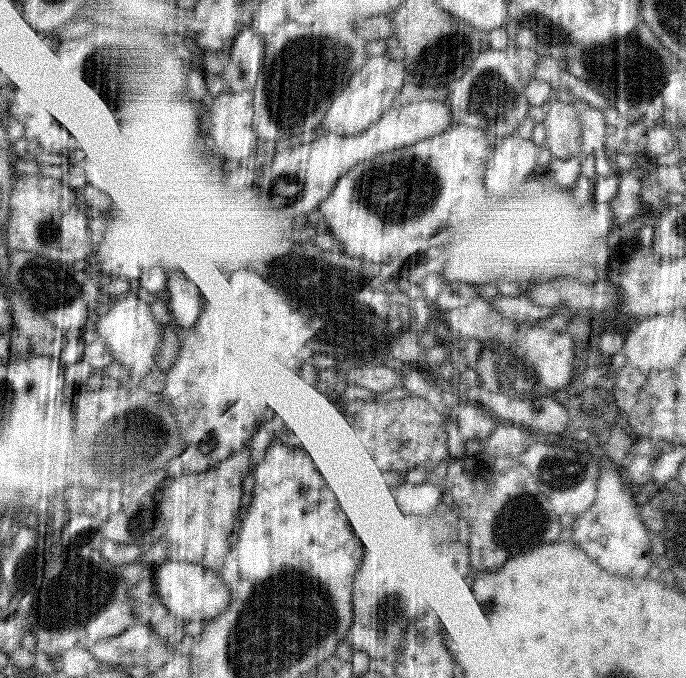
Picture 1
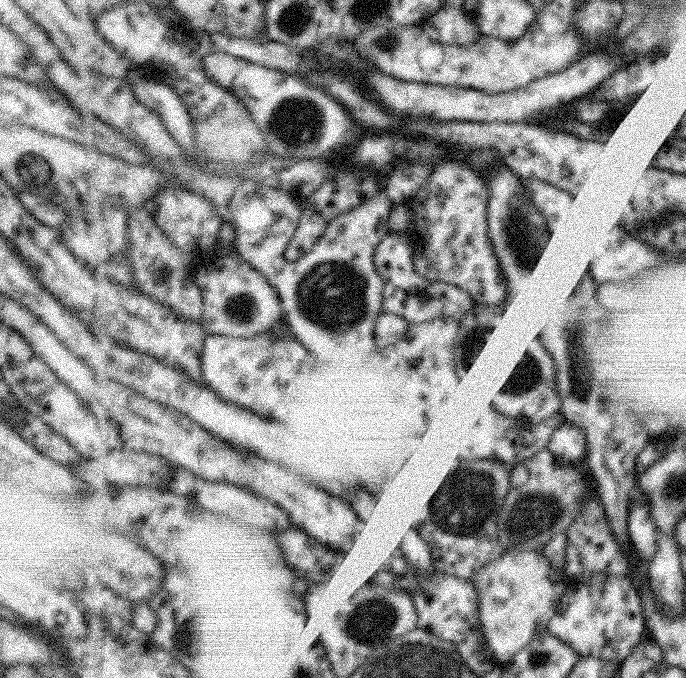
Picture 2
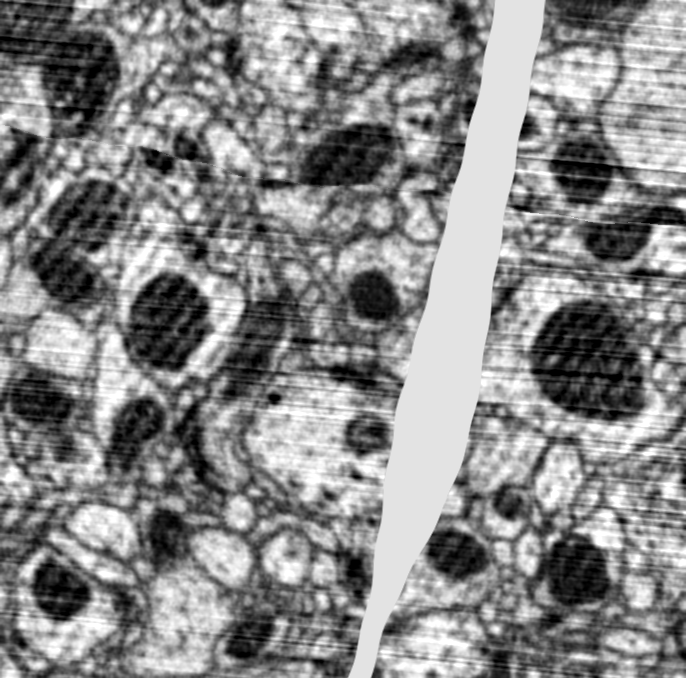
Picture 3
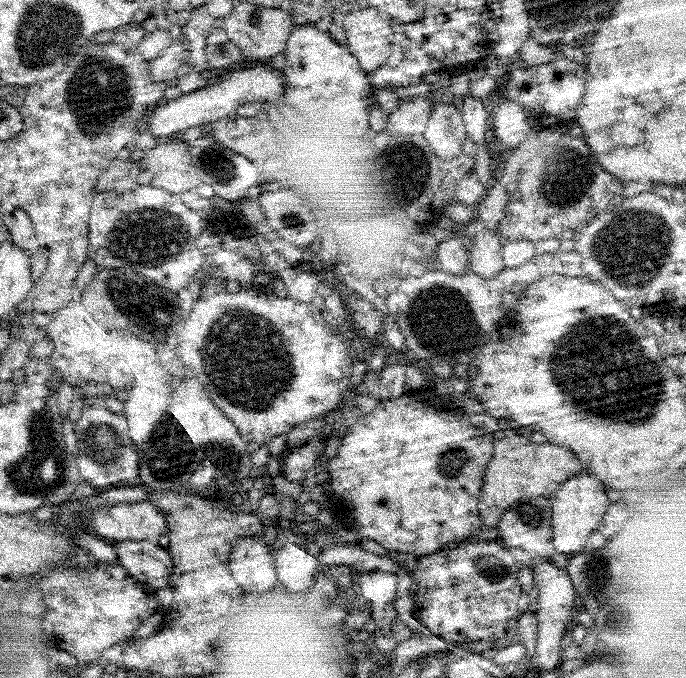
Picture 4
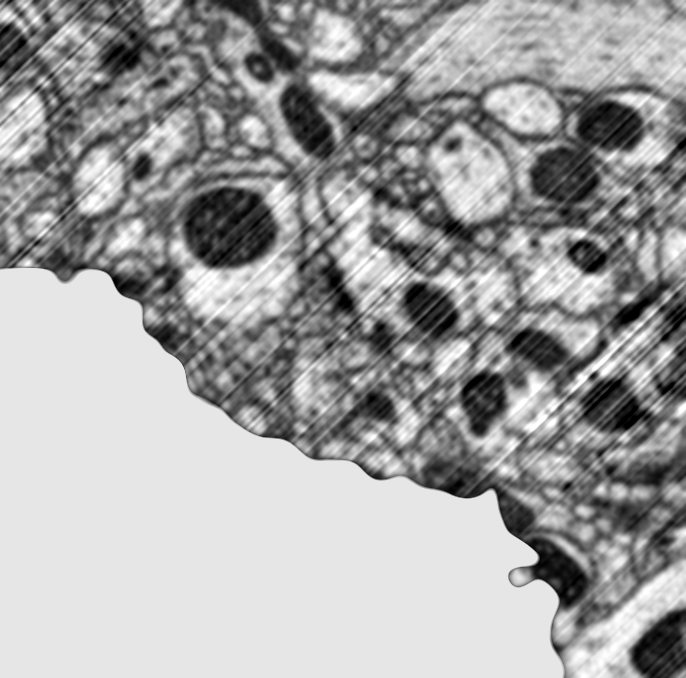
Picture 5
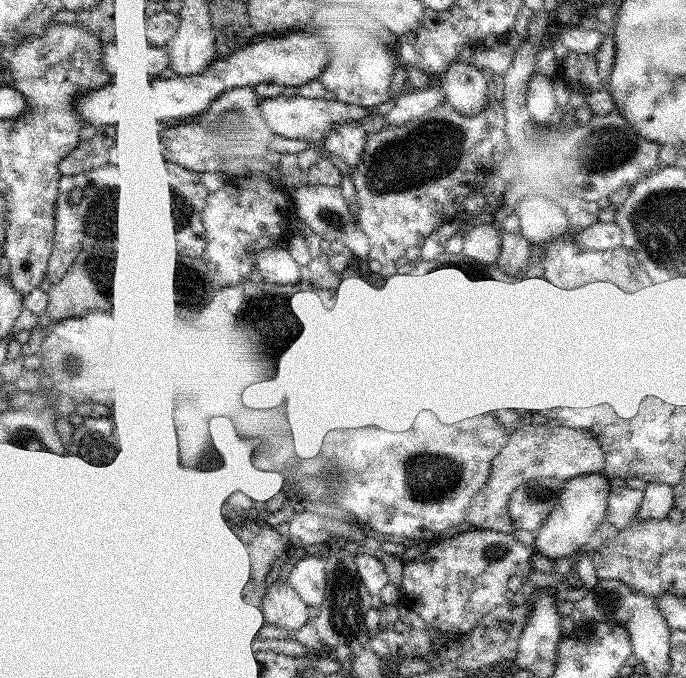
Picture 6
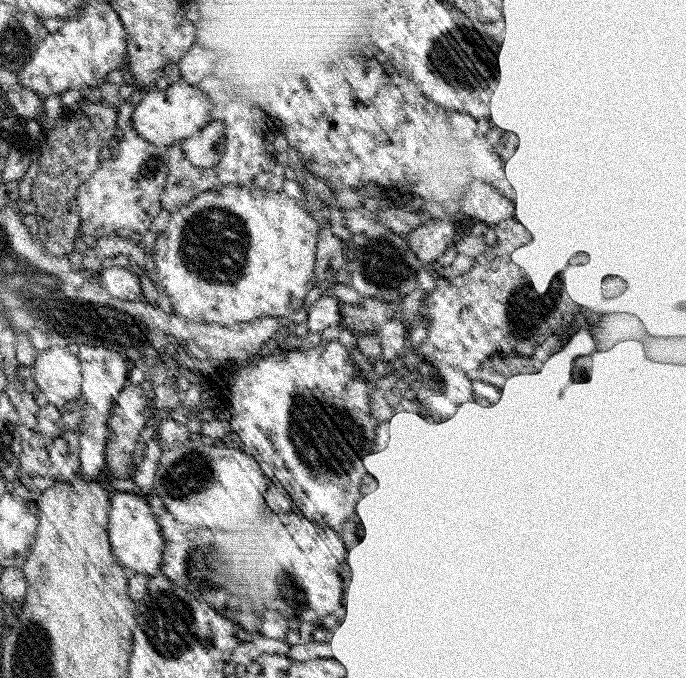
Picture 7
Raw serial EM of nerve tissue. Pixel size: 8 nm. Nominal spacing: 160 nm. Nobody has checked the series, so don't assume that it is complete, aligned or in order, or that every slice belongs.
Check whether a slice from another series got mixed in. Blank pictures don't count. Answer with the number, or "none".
2

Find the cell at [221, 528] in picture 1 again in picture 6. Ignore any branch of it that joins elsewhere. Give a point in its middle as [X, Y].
[535, 452]

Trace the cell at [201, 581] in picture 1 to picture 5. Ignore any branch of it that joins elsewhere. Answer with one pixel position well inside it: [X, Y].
[99, 183]

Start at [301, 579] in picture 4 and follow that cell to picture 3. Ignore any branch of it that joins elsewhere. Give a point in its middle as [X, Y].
[284, 560]

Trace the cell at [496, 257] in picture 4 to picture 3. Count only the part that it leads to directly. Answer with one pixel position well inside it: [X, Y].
[420, 227]

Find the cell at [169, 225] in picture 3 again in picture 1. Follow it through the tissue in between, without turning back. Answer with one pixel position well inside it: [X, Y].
[516, 155]

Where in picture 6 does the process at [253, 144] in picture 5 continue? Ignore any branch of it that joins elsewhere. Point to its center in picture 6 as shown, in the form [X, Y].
[370, 571]

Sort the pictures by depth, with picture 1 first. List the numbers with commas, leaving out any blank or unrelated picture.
1, 3, 4, 6, 7, 5

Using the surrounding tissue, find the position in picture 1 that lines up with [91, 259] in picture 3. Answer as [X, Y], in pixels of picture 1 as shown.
[454, 101]

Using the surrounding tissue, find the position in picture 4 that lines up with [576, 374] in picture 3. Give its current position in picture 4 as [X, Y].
[605, 392]

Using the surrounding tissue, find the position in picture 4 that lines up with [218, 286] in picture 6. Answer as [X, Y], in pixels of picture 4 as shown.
[193, 309]

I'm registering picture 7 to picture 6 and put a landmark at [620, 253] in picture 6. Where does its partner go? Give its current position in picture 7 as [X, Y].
[444, 122]

